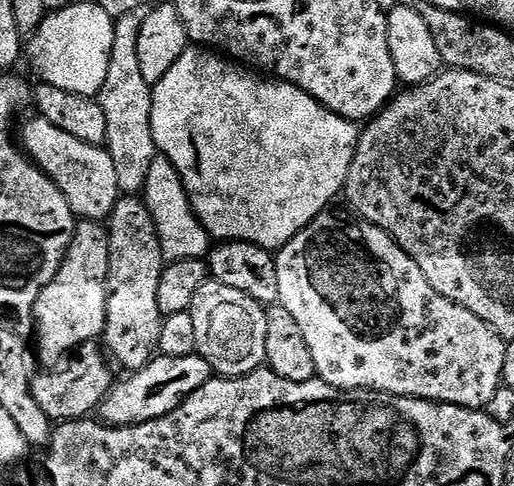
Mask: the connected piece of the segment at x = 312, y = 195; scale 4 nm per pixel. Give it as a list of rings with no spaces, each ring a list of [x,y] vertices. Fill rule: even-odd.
[[[189,47],[169,67],[165,79],[161,79],[151,90],[151,130],[155,140],[155,148],[162,156],[169,158],[173,167],[183,180],[183,186],[187,189],[187,197],[191,200],[191,206],[199,221],[207,231],[208,238],[216,242],[225,241],[252,241],[254,245],[264,246],[272,251],[278,250],[300,233],[303,228],[324,212],[323,209],[335,196],[344,192],[349,167],[353,163],[355,148],[359,142],[360,126],[354,121],[347,121],[341,115],[329,111],[313,95],[301,91],[301,87],[290,85],[287,81],[272,79],[267,75],[260,75],[218,52],[206,47]]]

